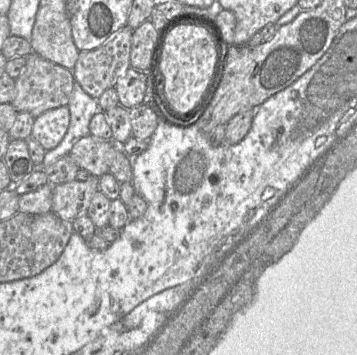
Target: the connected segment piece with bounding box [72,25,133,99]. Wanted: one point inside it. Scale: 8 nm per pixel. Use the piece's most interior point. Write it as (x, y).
(95, 71)

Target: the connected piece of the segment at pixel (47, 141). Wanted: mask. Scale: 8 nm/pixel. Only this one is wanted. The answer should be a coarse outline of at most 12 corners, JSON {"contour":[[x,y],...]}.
{"contour":[[67,106],[34,117],[30,138],[48,151],[61,141]]}

